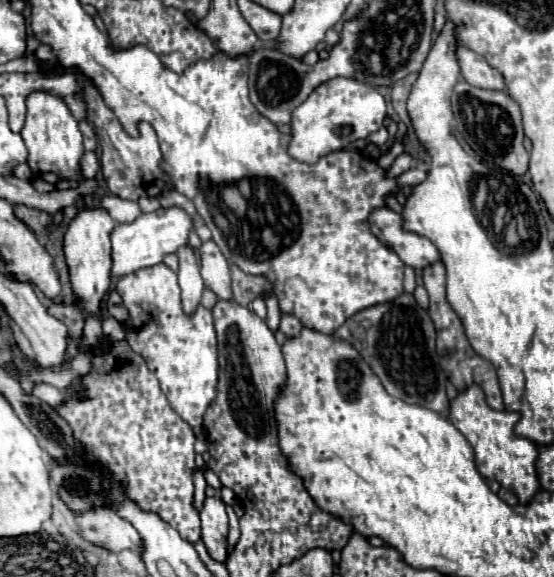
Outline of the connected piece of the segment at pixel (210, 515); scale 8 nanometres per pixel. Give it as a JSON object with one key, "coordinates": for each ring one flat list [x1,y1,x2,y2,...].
{"coordinates":[[214,495,206,497,202,509,200,509,200,521,202,521,202,541,208,549,208,553,216,561,226,561,226,537,228,537,228,515,224,501]]}

